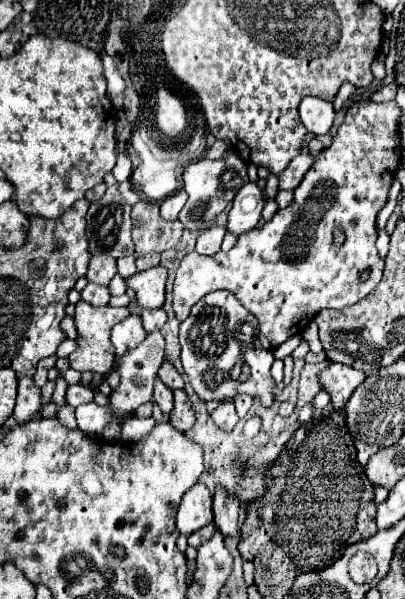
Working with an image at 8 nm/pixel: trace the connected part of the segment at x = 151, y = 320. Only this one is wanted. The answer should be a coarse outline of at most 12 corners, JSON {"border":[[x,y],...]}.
{"border":[[142,310],[142,322],[148,332],[164,326],[166,312]]}

